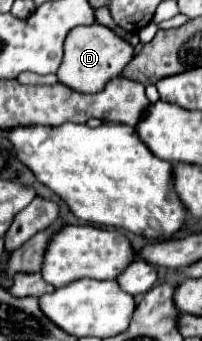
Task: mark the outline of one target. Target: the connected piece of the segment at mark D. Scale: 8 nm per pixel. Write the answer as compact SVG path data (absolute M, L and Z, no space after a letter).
M97 22L89 26L77 26L65 38L65 56L57 72L57 78L61 84L69 86L71 90L95 94L101 92L109 80L121 76L123 68L131 62L133 56L135 56L133 46L125 42L121 36L117 36L113 30L109 30L107 26L101 26Z

